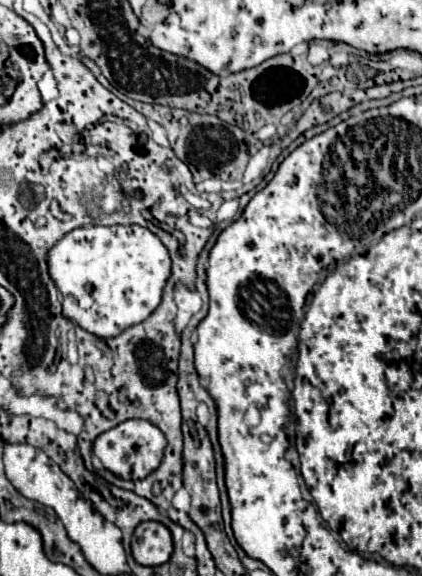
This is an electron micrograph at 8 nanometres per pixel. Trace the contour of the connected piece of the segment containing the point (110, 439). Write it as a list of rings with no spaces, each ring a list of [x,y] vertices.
[[[129,419],[129,421],[119,423],[117,427],[101,433],[95,439],[93,453],[101,459],[105,469],[119,475],[121,479],[143,479],[159,467],[165,445],[167,445],[167,439],[157,425],[153,425],[145,419]]]

